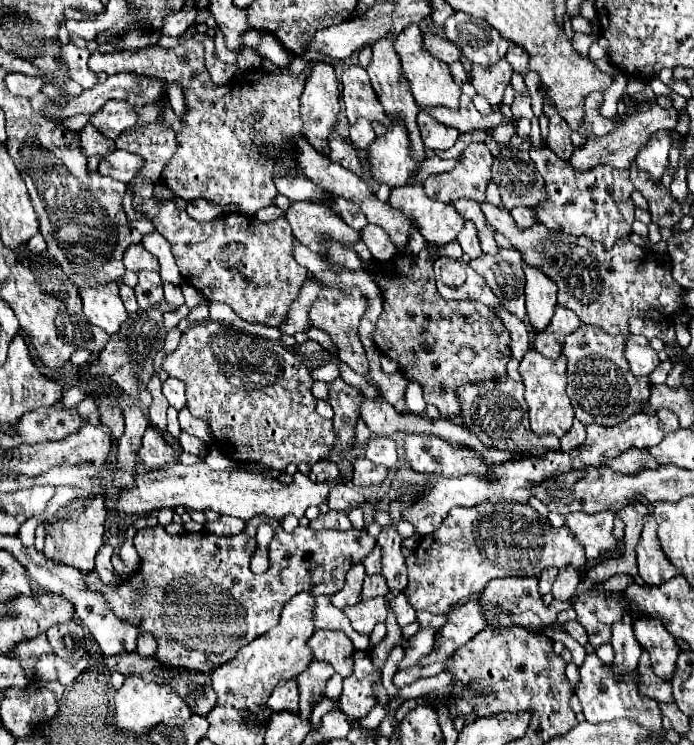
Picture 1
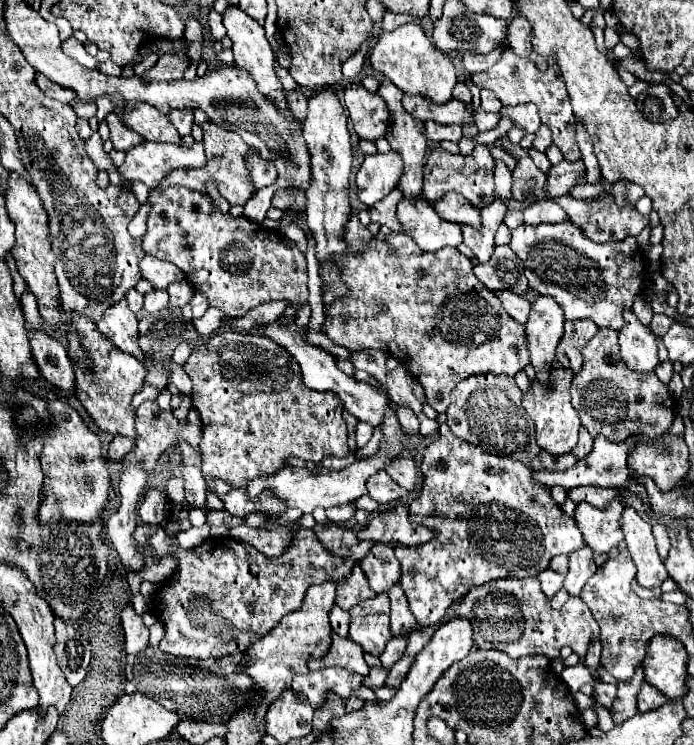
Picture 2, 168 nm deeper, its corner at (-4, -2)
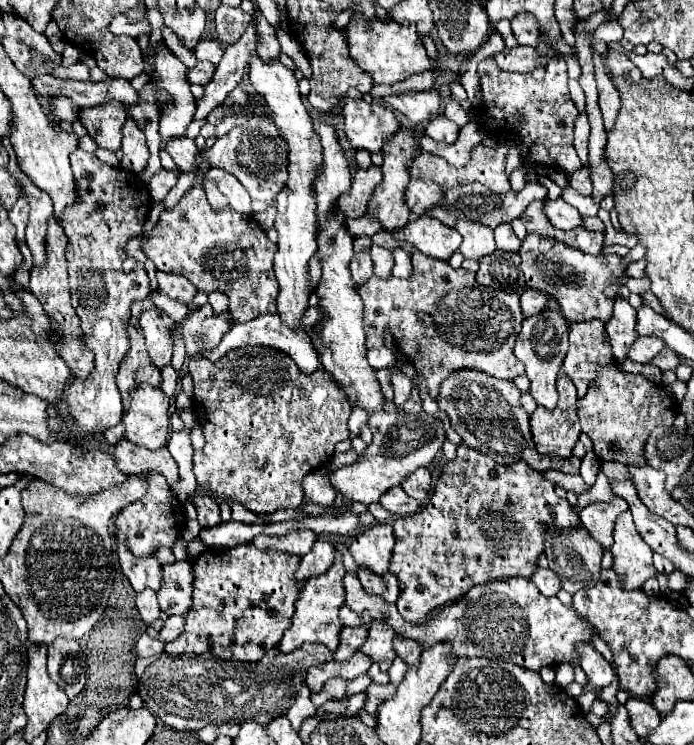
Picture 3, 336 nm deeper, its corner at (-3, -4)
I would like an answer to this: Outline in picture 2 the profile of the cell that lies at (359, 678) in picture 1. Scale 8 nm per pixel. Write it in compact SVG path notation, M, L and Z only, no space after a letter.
M327 667L319 671L311 671L309 675L299 675L293 681L293 689L303 693L311 707L319 707L325 701L325 691L335 691L339 697L349 699L353 691L357 691L363 683L363 677L355 673L347 673L347 669Z

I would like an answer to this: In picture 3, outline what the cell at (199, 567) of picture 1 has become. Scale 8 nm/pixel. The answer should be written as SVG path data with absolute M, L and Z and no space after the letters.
M252 543L232 549L208 547L194 561L192 607L184 615L184 633L166 643L166 653L214 653L224 659L260 661L266 651L276 647L292 623L298 601L294 571L298 555L284 551L260 551Z

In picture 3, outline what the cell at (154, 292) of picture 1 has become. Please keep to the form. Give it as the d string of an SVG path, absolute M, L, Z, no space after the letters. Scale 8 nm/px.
M150 309L150 311L142 313L140 329L146 337L148 355L154 363L154 367L160 371L162 367L170 365L172 347L174 347L174 343L172 343L174 321L160 309Z

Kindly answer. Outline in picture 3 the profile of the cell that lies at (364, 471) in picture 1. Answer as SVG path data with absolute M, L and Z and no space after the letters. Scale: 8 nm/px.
M392 487L390 491L386 491L386 495L382 495L380 499L380 505L400 517L414 515L414 511L420 509L420 503L416 499L410 499L402 487Z

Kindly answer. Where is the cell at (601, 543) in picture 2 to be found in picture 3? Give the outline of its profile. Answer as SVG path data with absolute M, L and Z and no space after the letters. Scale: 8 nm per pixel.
M614 497L608 503L592 503L580 511L580 521L590 531L590 535L602 543L602 547L610 547L614 521L620 513L628 511L628 503L622 497Z

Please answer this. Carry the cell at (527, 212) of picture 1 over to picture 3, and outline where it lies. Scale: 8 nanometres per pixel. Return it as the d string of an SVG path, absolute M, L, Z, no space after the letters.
M564 199L548 201L544 207L544 213L548 215L548 219L554 227L564 229L564 231L570 231L570 229L582 225L582 215L578 213L578 209L568 205Z

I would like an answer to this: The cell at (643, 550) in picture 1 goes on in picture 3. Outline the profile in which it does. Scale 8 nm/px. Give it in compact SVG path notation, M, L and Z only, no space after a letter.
M630 511L618 515L614 525L614 545L610 547L614 557L612 569L622 579L622 589L640 589L646 579L654 577L656 569L652 565L652 549L638 535Z

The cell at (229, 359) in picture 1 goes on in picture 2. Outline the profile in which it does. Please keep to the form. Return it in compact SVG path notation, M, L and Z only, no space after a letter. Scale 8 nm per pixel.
M219 331L205 339L199 349L191 353L187 363L183 365L185 373L193 381L191 389L191 401L193 407L201 413L203 421L203 441L201 441L201 453L203 453L203 477L207 477L211 485L211 477L223 479L233 489L239 489L239 495L225 495L221 501L225 503L225 511L237 517L245 517L251 511L257 513L281 513L285 511L285 505L279 499L273 499L271 495L261 495L261 499L249 499L243 489L247 487L247 481L271 475L277 469L281 469L287 461L287 457L301 457L301 459L319 459L335 455L335 457L347 457L349 445L347 445L347 425L341 417L343 403L339 403L339 397L331 397L331 393L315 393L313 389L307 389L301 381L299 365L297 361L285 351L275 345L269 337L251 335L251 333L237 333L237 331Z

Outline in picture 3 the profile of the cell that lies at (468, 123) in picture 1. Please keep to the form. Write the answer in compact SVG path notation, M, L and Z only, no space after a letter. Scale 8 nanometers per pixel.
M406 91L384 97L386 105L394 111L400 111L404 117L408 117L414 123L424 123L432 119L438 113L440 107L440 95L432 91Z

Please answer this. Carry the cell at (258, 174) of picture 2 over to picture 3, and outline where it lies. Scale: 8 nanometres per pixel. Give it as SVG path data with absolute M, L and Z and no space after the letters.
M270 113L254 115L244 129L232 129L228 135L218 137L208 153L200 151L198 163L202 163L204 157L208 157L212 167L232 173L246 187L252 199L270 203L286 187L286 143L282 143L282 135L278 135L278 127L274 127Z

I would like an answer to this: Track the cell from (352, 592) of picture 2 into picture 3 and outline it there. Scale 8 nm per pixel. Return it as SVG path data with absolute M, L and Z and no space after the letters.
M346 575L346 605L356 611L368 611L372 619L384 621L394 627L398 637L412 639L420 649L430 649L436 643L452 643L454 657L488 657L512 661L530 671L540 671L542 667L554 667L566 661L578 659L576 643L590 641L590 625L572 607L560 603L558 597L544 597L530 579L504 579L490 581L472 587L458 603L446 605L440 613L430 617L426 623L410 625L402 619L396 605L384 603L378 595L366 595L358 577Z

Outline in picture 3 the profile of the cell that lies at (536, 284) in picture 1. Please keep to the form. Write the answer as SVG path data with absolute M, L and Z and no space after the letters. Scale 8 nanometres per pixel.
M546 309L522 323L522 331L518 333L514 353L526 367L526 375L530 379L528 393L538 405L544 405L546 409L556 407L556 401L558 401L556 377L562 367L562 359L566 357L566 351L568 351L568 323L566 319L562 319L560 311Z

